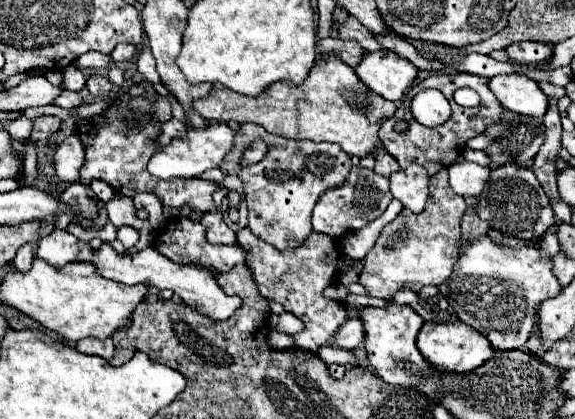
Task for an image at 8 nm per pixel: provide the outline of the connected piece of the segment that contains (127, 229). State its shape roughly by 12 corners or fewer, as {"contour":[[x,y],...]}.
{"contour":[[131,226],[117,230],[117,240],[125,248],[133,248],[139,240],[137,230]]}

